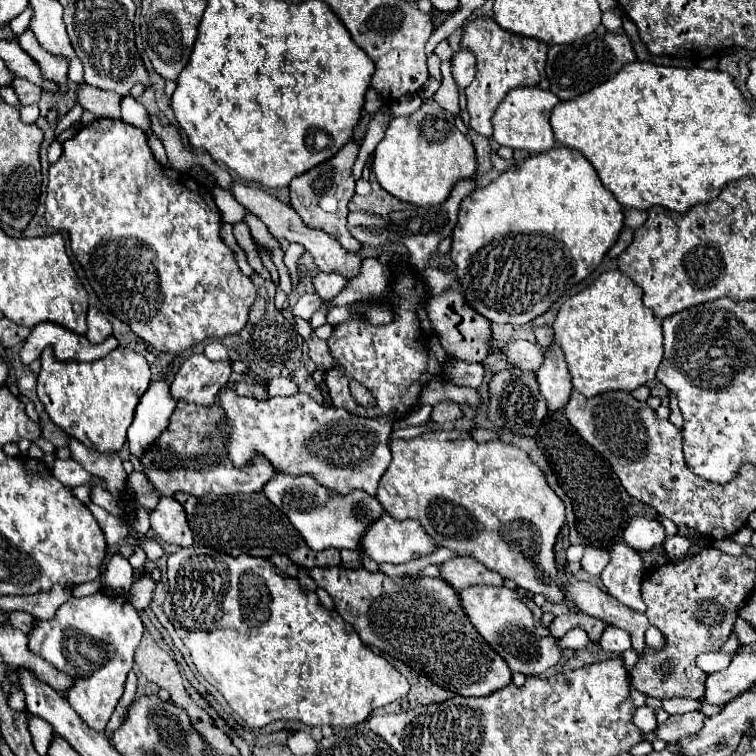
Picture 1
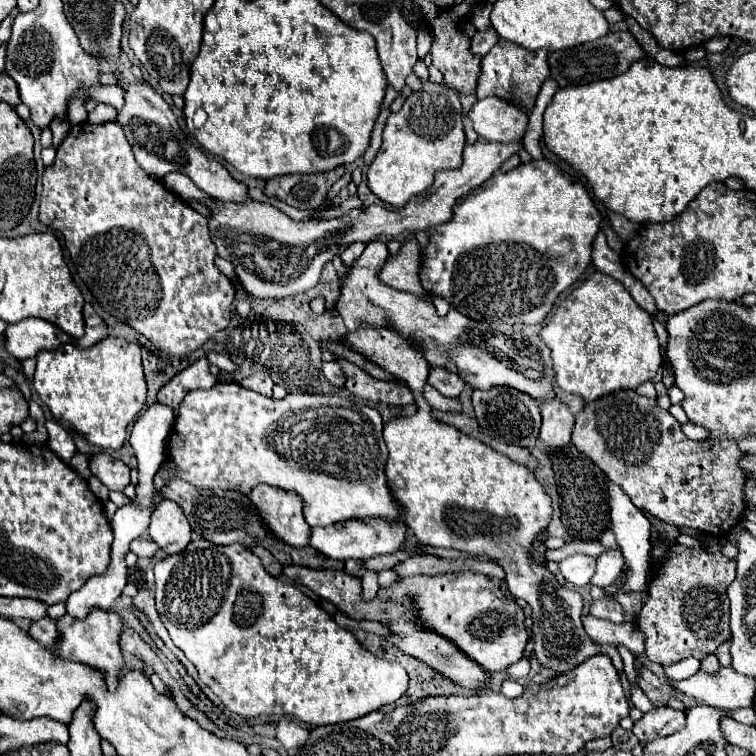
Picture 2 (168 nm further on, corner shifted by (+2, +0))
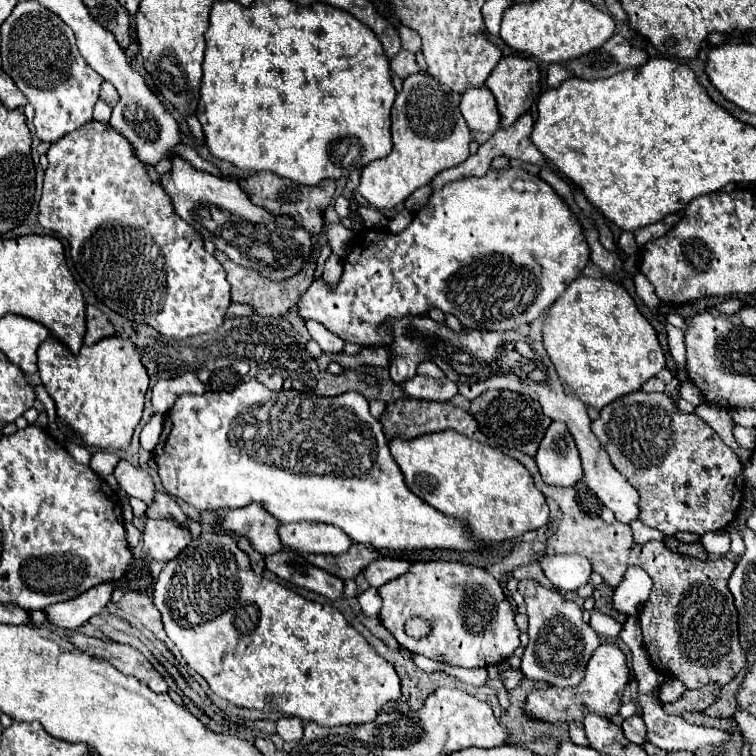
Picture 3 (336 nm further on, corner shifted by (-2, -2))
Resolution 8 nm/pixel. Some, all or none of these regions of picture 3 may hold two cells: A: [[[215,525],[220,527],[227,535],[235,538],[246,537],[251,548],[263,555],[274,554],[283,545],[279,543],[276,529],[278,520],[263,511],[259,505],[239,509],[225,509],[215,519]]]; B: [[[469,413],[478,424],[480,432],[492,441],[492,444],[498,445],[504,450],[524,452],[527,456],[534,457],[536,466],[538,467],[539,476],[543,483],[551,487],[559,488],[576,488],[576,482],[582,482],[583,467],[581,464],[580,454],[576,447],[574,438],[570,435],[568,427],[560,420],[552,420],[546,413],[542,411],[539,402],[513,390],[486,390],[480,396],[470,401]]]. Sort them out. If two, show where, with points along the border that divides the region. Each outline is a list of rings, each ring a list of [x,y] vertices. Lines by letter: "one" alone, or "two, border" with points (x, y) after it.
A: one
B: two, border (552, 420), (545, 430), (535, 454), (532, 456)

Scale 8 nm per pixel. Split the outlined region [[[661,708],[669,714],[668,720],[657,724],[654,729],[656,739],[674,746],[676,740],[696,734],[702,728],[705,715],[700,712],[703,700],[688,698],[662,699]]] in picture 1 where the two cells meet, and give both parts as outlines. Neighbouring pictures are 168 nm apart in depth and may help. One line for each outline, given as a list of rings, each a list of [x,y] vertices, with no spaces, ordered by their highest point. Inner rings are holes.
[[[676,698],[672,699],[662,699],[661,700],[661,708],[665,710],[669,716],[673,716],[674,714],[687,714],[688,712],[700,712],[701,703],[703,700],[693,700],[688,698]]]
[[[698,711],[670,715],[664,723],[656,725],[654,734],[656,739],[667,742],[668,746],[674,746],[676,740],[698,733],[704,720],[705,715]]]

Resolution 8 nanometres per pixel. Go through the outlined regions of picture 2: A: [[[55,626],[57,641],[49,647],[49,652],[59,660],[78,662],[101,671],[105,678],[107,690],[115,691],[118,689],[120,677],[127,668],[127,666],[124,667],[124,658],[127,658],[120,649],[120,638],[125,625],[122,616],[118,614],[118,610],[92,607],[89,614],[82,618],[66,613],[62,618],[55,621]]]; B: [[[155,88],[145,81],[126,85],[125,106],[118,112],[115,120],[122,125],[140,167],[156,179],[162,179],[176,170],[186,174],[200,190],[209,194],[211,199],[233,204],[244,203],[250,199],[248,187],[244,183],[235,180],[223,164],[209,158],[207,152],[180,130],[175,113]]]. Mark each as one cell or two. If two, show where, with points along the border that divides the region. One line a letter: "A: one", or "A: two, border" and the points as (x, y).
A: one
B: one

